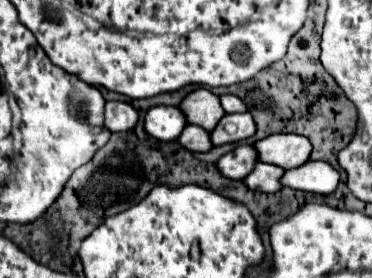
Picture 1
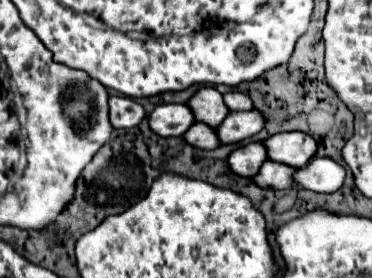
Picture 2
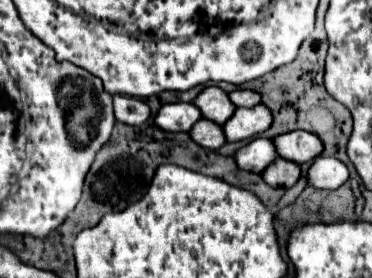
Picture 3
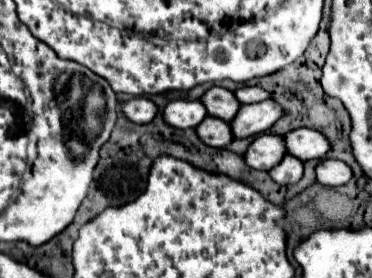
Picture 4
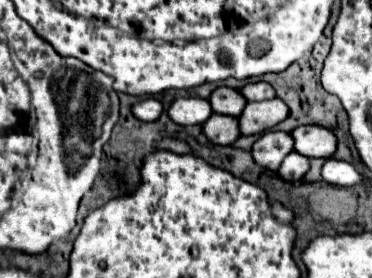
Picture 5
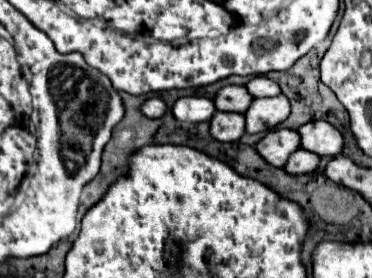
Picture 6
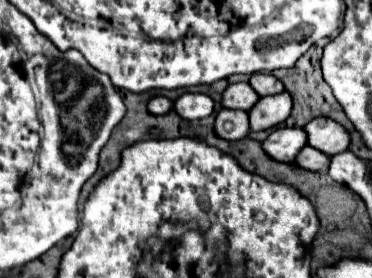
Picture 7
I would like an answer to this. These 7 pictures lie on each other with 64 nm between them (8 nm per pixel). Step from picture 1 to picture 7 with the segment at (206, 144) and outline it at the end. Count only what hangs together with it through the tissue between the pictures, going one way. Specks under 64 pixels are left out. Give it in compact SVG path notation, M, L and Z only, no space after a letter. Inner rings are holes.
M222 108L216 116L216 126L214 126L216 134L220 138L226 138L226 140L240 140L240 138L246 138L248 132L250 132L250 120L248 120L248 112L244 110L228 110L228 108ZM226 120L232 120L234 122L234 130L224 130L224 122Z

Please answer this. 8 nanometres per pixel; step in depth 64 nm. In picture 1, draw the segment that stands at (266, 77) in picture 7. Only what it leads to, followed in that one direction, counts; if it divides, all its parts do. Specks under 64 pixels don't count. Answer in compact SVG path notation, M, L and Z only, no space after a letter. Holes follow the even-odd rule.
M220 96L220 102L222 102L222 108L228 112L228 114L234 114L234 112L246 112L248 106L238 98L238 96Z

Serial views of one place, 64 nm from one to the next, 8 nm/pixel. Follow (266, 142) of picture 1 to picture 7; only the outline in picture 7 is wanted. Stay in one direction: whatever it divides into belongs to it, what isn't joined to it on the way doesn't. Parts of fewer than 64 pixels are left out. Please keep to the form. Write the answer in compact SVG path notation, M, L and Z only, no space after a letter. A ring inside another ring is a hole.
M314 118L304 130L308 132L308 144L328 156L340 154L350 146L350 132L332 118Z

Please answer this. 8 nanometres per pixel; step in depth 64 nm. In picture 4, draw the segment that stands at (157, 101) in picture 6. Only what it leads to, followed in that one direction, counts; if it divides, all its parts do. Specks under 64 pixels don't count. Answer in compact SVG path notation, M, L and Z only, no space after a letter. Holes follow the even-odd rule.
M134 98L134 100L128 100L128 102L120 104L120 112L136 124L148 124L148 122L154 120L158 108L148 98Z

